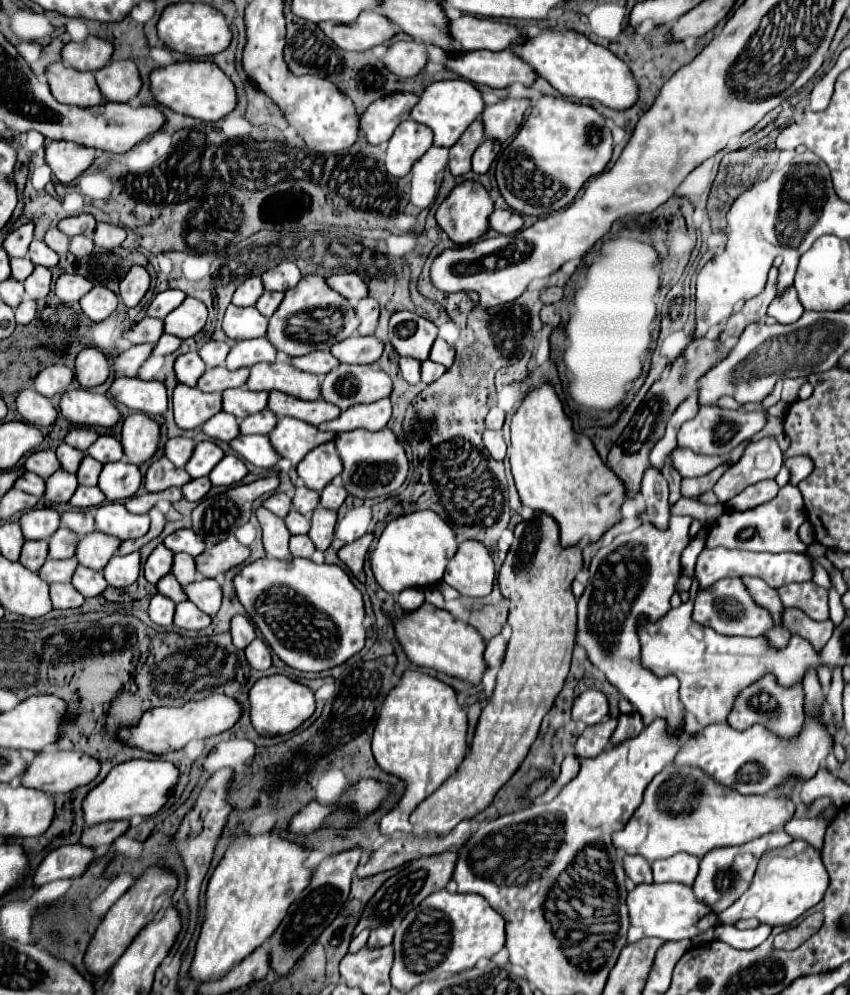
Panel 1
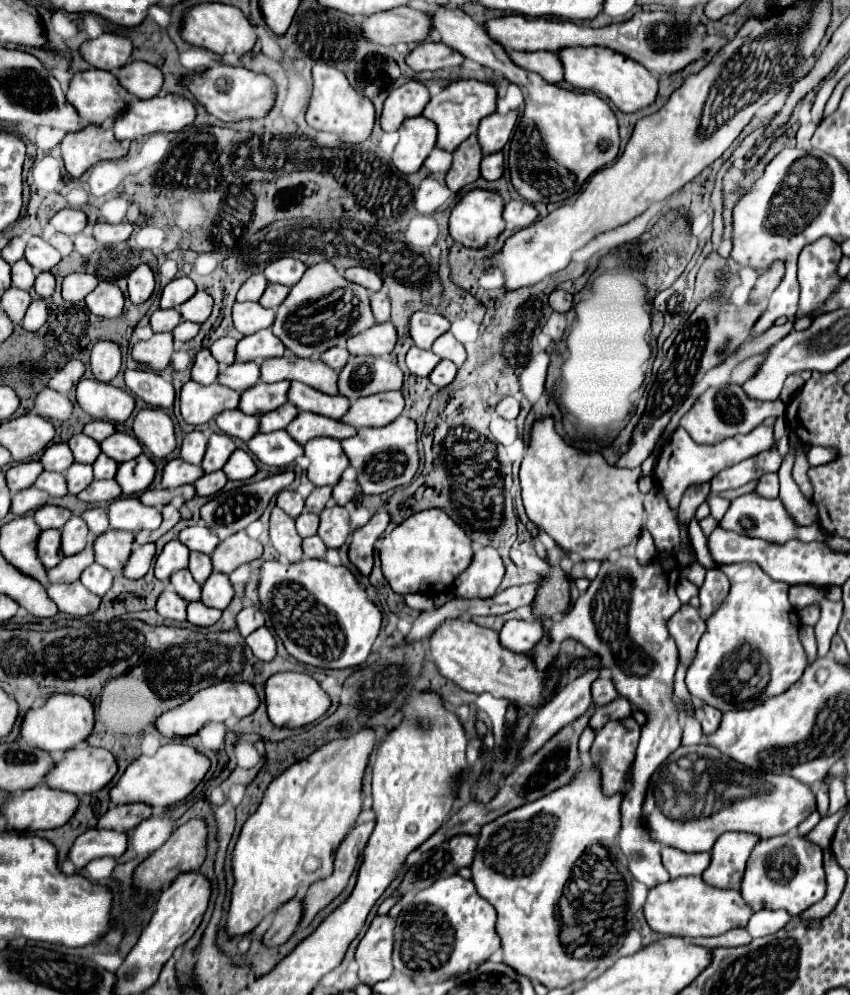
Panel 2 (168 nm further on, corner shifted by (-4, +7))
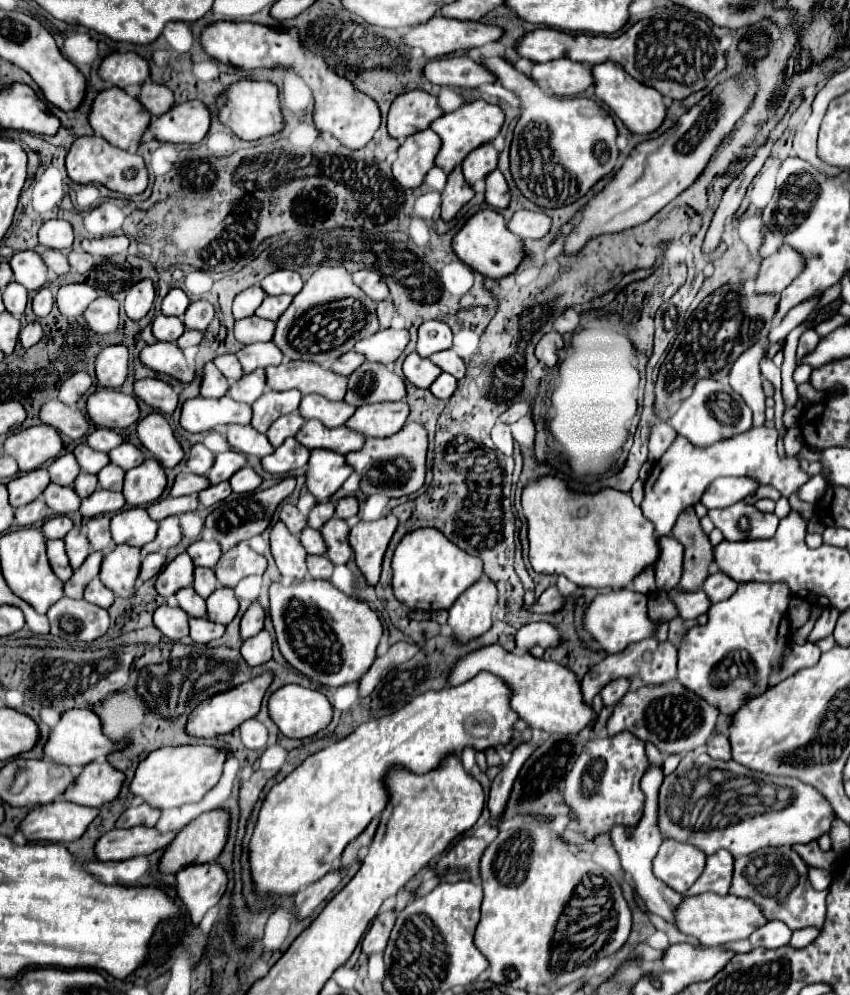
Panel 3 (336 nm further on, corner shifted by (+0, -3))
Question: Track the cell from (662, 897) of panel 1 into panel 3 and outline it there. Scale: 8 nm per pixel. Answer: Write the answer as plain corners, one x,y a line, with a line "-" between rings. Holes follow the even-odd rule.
706,892
700,896
684,898
684,902
676,910
678,930
698,938
700,944
706,944
706,946
722,946
728,942
744,940
754,930
764,926
766,922
768,922
768,918
760,910
760,906
756,906
756,902
752,902
750,898
738,898
738,896
730,896
730,894
718,896
718,894

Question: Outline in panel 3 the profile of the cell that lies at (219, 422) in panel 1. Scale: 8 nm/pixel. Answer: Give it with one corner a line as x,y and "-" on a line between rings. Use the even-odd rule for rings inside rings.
230,424
228,426
228,442
234,450
242,452
242,454
250,454
250,456
258,456
264,458
268,454
272,454
272,444
268,442
268,438
256,430
252,430
252,426
240,426
240,424

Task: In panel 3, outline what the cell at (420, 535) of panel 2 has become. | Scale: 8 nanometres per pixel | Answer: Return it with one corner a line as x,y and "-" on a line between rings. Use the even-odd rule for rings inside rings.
420,528
410,534
406,534
392,558
392,588
394,596
408,606
410,610
426,610
426,612
438,612
438,610
450,610
450,606
456,602
456,598
468,590
474,582
482,578
482,560
476,556
466,554
440,530
436,528

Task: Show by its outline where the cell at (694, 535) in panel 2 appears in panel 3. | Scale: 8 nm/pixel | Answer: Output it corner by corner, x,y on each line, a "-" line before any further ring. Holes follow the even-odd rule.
784,582
740,584
732,598
716,602
710,608
708,624
686,630
678,648
678,680
688,690
714,704
722,714
734,714
750,698
760,696
766,690
772,664
782,656
782,650
790,640
790,596
792,592

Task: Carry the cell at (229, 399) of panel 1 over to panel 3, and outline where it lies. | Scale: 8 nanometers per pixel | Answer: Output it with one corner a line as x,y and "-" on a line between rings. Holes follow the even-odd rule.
286,390
286,392
264,392
254,404
254,416
252,416
252,426
258,432
266,432
272,422
276,422
280,416
296,412
300,406
302,394
298,390

